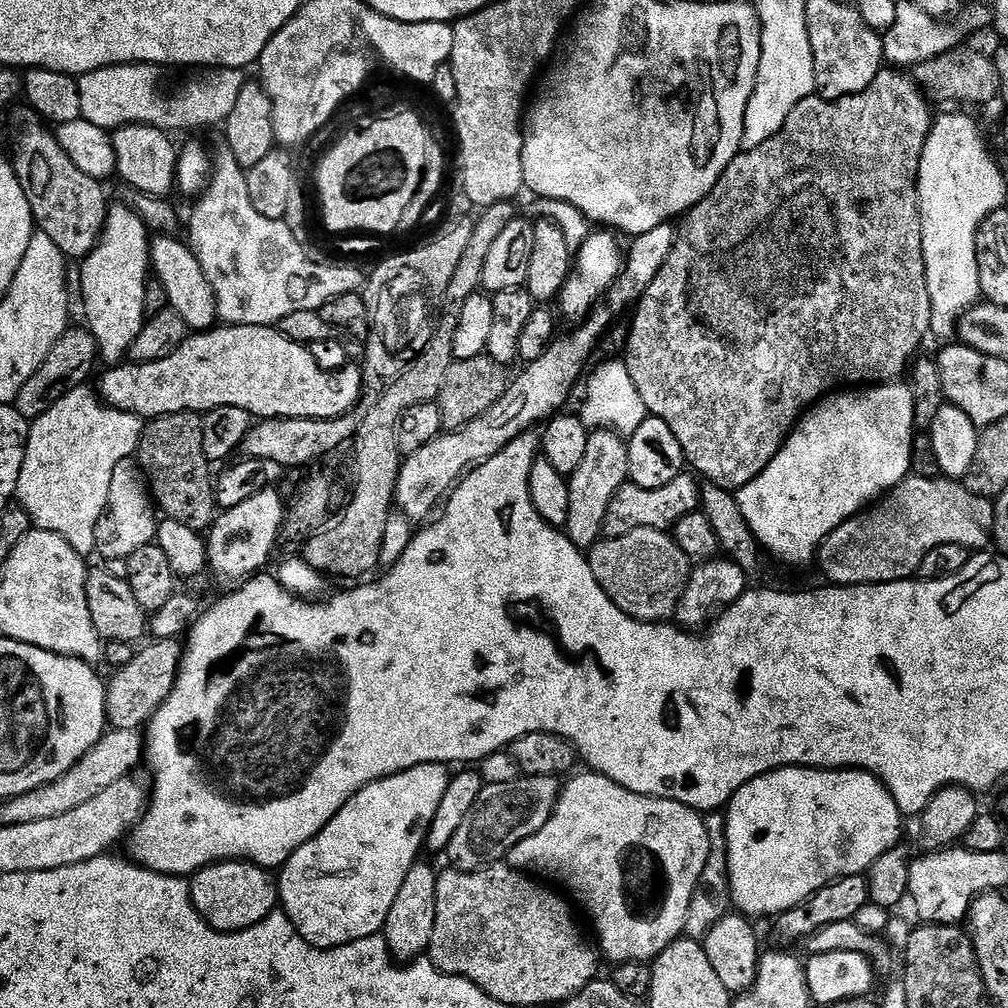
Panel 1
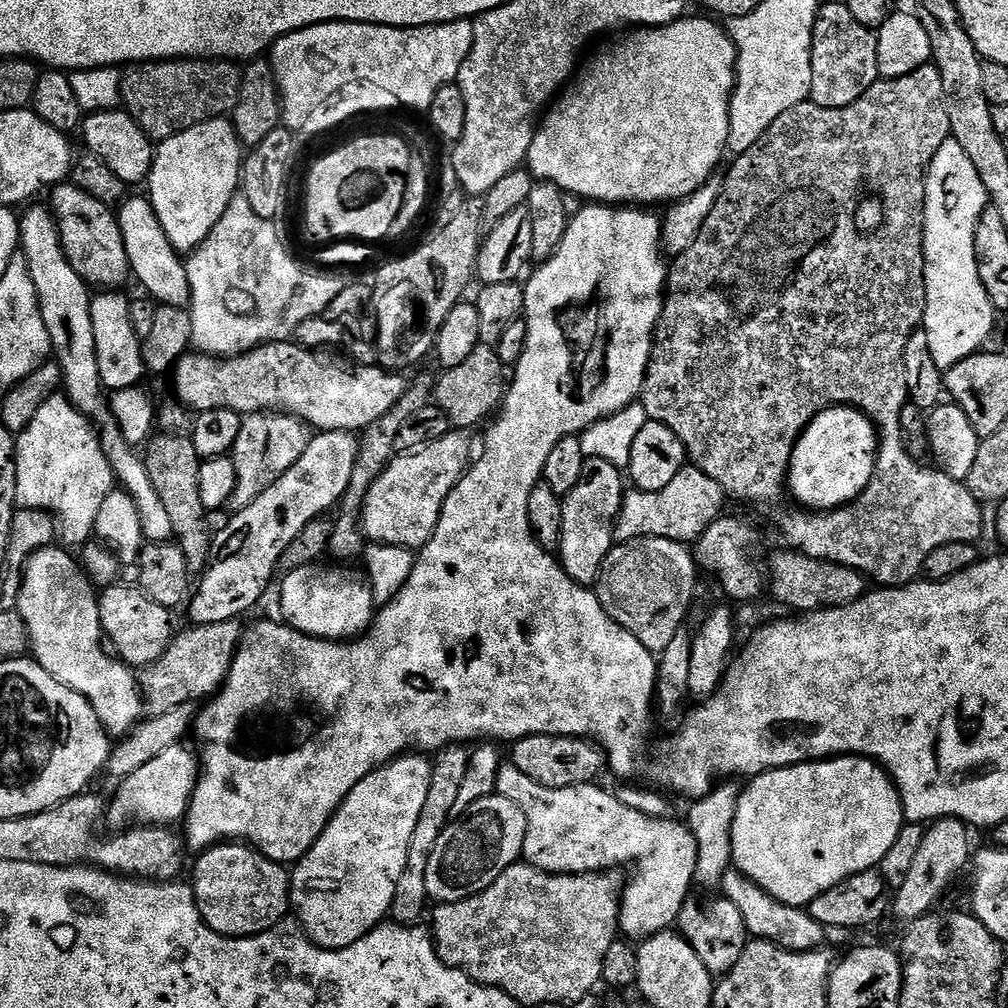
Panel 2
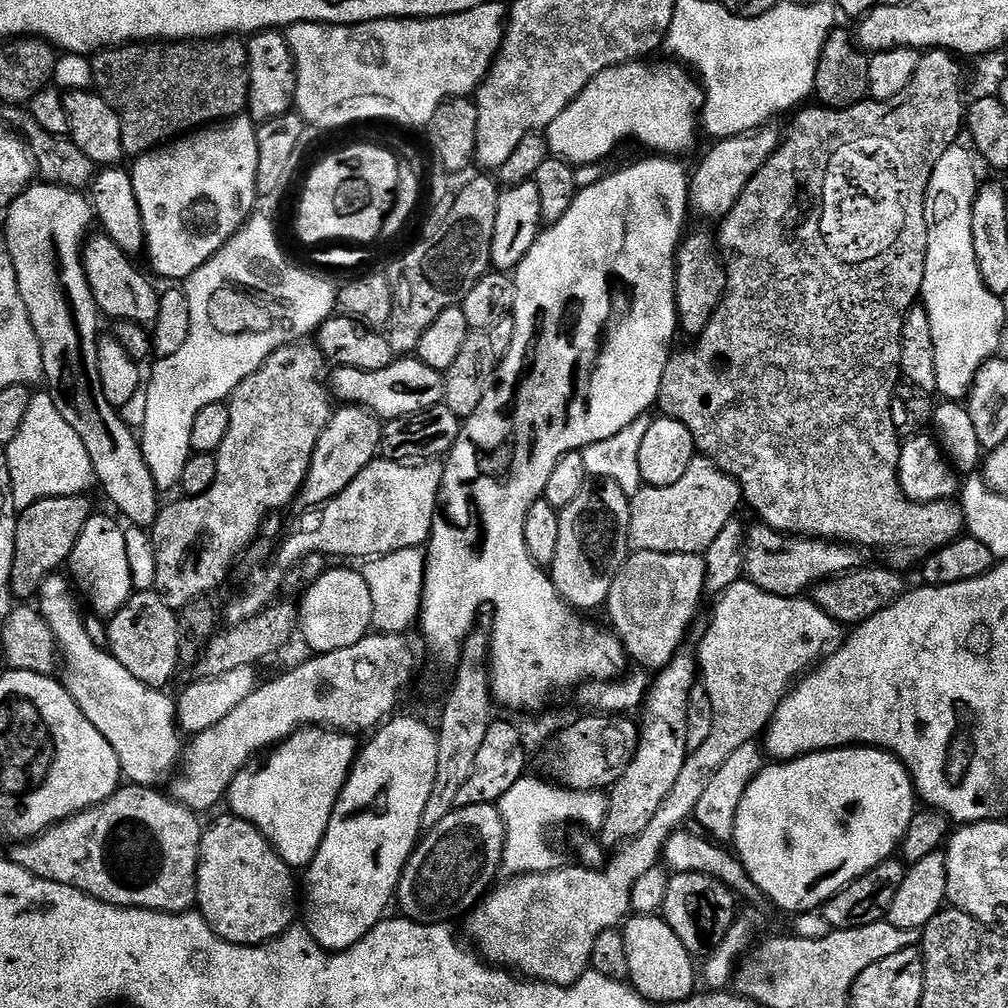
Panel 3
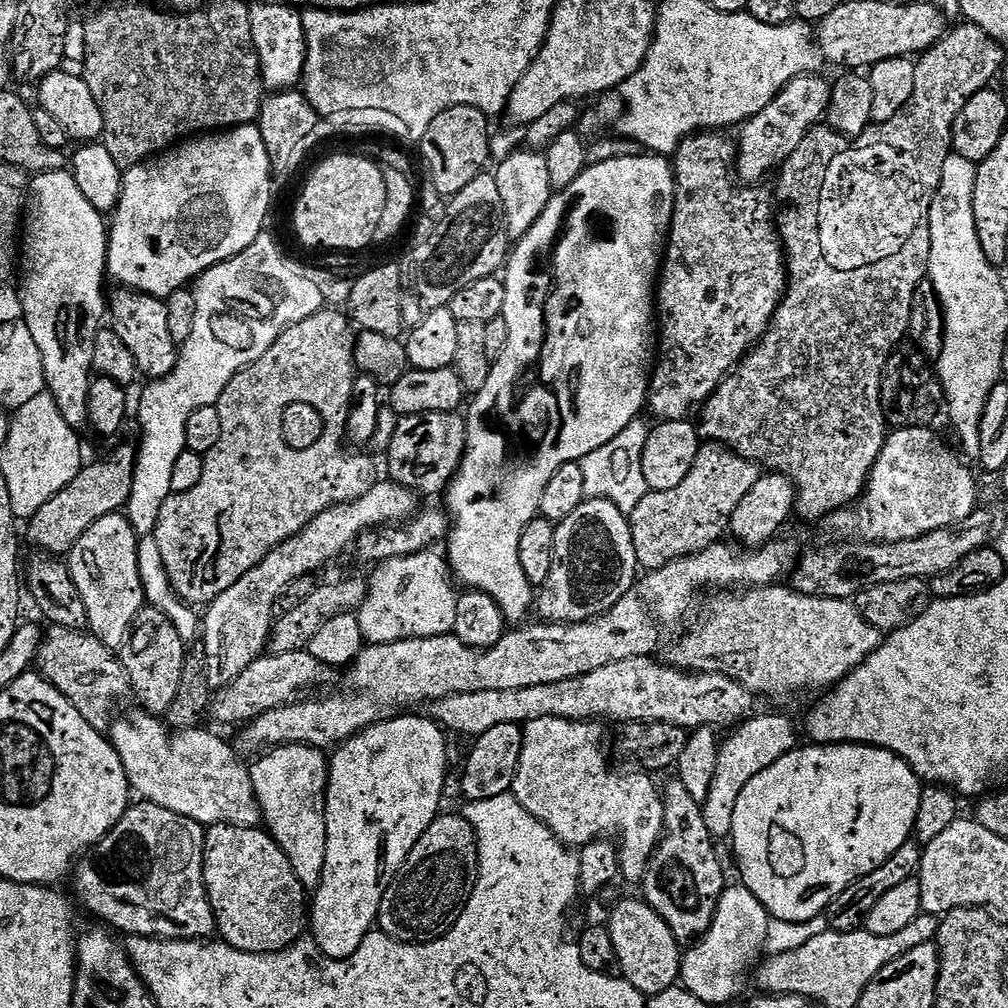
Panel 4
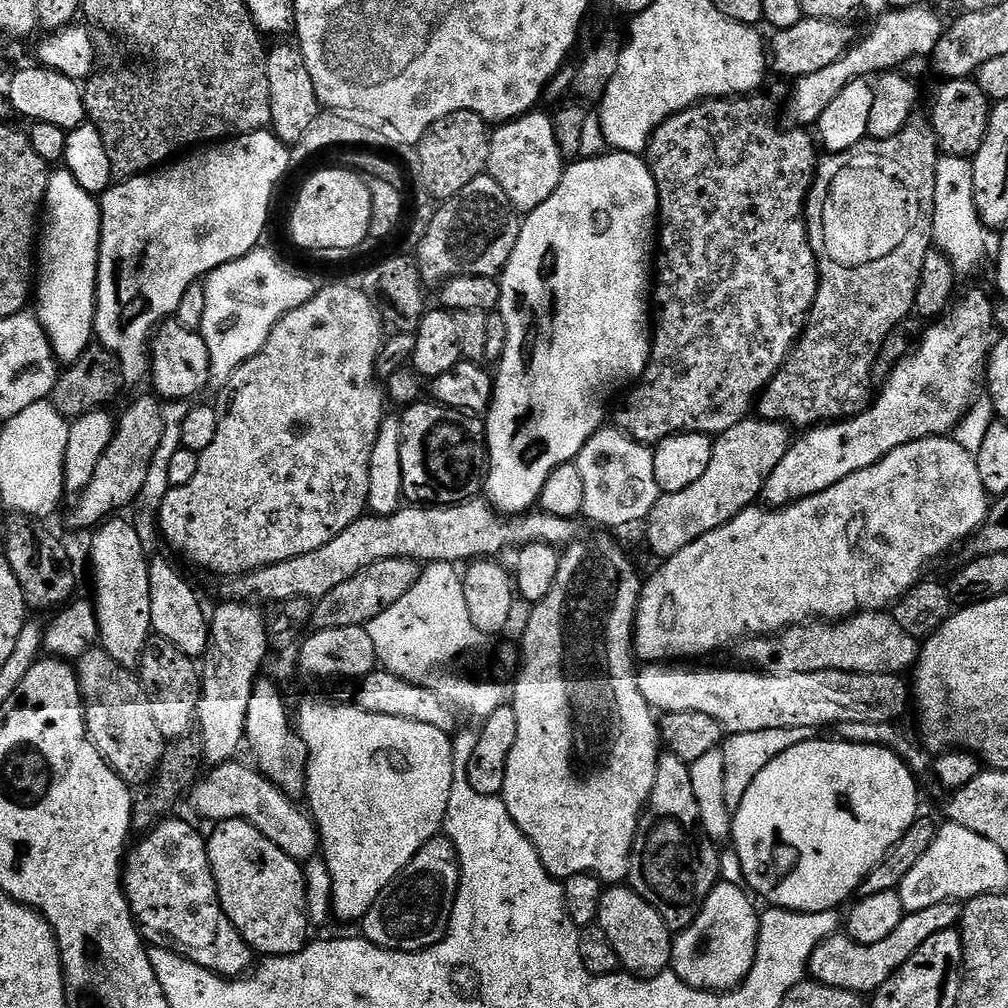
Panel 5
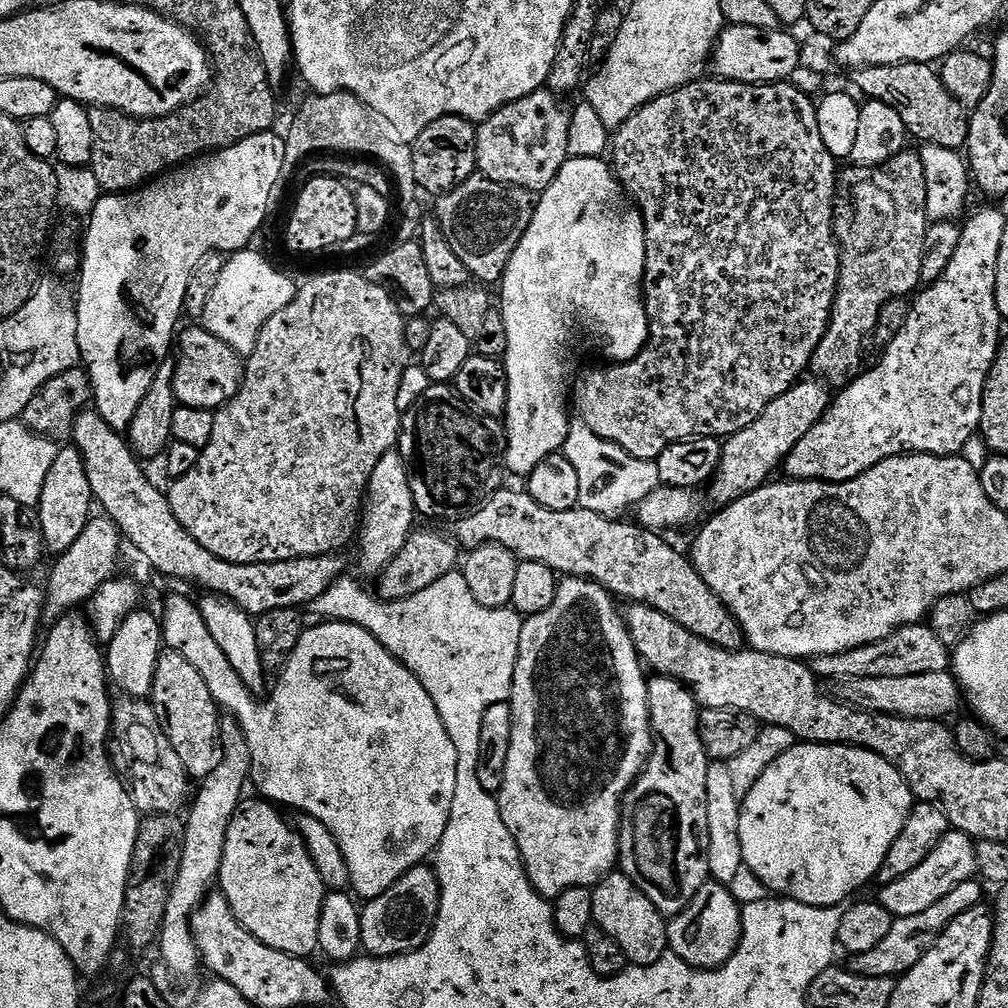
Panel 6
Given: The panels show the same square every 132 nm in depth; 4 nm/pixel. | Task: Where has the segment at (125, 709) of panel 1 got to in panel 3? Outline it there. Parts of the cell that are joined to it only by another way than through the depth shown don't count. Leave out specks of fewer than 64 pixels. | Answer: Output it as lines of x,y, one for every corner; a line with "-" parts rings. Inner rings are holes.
273,602
254,618
246,618
246,622
234,624
217,631
212,641
204,647
204,654
198,665
199,675
221,676
230,670
238,670
238,666
251,668
259,665
259,660
272,656
288,639
298,632
298,608
292,602

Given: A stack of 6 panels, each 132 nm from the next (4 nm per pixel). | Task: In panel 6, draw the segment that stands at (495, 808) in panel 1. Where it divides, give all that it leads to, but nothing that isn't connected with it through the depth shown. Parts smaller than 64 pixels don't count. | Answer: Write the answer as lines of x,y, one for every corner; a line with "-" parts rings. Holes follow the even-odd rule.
417,866
412,868
390,890
378,894
378,898
367,901
363,905
360,913
362,922
362,938
360,943
363,951
370,956
400,956
403,952
413,952
415,948
428,941
428,936
432,933
432,927
436,925
436,915
440,909
440,883
435,871
428,866

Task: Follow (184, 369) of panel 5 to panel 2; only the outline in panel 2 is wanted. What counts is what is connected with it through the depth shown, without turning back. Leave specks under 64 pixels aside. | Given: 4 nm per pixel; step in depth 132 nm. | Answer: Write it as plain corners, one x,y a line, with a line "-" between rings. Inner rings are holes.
71,182
55,185
50,195
50,211
56,220
60,245
70,266
74,266
74,270
83,278
84,283
93,289
123,289
123,284
132,276
132,268
126,258
126,246
122,242
122,230
117,213

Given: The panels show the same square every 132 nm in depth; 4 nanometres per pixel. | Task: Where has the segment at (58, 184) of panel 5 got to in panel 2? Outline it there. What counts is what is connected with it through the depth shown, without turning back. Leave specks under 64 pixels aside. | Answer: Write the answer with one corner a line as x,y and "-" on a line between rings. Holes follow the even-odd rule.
47,207
32,208
20,216
20,248
30,266
30,278
34,280
34,290
38,294
42,322
46,322
46,330
50,334
55,363
60,365
64,375
63,395
68,397
68,401
81,414
91,419
99,432
100,445
108,455
113,477
118,481
119,487
128,492
137,504
143,539
148,542
171,541
172,527
170,518
166,518
162,498
158,498
158,493
154,491
154,482
150,482
150,474
146,470
141,453
125,438
120,429
116,415
110,407
109,397
105,395
106,389
100,383
98,358
94,350
94,322
90,322
92,296
89,285
84,283
74,266
70,266
60,245
56,220

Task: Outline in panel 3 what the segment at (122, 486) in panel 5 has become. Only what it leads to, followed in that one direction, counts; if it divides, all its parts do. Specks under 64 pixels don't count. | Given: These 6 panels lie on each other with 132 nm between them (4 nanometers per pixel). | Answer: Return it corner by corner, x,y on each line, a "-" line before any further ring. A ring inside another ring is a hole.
87,495
63,496
62,498
46,498
42,502
34,502
34,506
23,509
16,521
16,541
14,542
14,562
10,574
10,586
13,597
20,602
28,602
39,597
42,582
50,576
57,575
60,567
67,565
72,559
72,551
86,526
86,522
94,515
94,508

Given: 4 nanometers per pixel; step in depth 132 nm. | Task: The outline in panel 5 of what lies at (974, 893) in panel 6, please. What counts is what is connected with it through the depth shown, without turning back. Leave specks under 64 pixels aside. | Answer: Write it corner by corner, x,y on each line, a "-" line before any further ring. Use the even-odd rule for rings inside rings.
951,900
938,902
938,906
930,906
926,910
907,913
902,922
898,922
897,928
887,938
882,938
882,942
859,944
847,934
829,936
812,952
808,972
811,979
826,986
842,986
842,990
854,990
861,994
875,993
911,956
918,954
926,938
934,938
934,934
956,928
960,922
961,911
961,905

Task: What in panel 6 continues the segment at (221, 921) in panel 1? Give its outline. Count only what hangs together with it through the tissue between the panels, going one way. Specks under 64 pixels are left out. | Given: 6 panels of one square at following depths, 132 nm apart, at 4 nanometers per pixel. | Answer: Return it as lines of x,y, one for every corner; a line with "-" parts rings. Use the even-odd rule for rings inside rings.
263,798
248,799
241,799
226,830
226,846
222,850
222,866
218,877
219,891
224,893
234,918
238,918
241,926
254,934
258,942
282,954
297,958
311,957
311,952
315,953
320,947
318,922
326,895
324,879
322,874
318,874
318,866
314,866
314,858
310,858
304,839
289,821
288,824
284,821
285,813

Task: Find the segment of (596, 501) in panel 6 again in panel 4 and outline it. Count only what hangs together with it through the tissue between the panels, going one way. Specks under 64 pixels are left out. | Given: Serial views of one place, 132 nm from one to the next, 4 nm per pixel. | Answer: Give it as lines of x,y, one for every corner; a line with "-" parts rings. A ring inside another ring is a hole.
640,418
633,420
630,426
626,426
626,430
622,430
622,434
610,438
606,446
598,446
598,450
579,461
586,481
586,497
614,502
614,506
618,506
618,510
625,514
633,512
650,490
646,474
642,474
642,454
650,428
642,421

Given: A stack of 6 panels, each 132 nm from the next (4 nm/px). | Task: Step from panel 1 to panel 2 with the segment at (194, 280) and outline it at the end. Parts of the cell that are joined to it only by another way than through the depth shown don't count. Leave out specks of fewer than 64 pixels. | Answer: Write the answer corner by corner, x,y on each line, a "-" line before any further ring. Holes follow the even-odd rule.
129,195
118,208
118,219
122,230
122,242
126,246
126,258
132,268
132,276
141,284
143,291
160,306
188,308
192,302
187,263
181,253
166,238
162,222
154,214
154,206
147,195

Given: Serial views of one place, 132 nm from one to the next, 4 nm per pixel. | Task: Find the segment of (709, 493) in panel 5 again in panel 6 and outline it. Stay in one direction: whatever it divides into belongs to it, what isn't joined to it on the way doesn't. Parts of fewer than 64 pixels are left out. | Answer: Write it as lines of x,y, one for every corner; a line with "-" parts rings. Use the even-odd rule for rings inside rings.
801,379
786,394
778,394
746,430
738,430
738,434
727,437
720,449
720,464
716,474
710,481
712,496
717,505
733,504
738,498
763,488
773,479
772,471
779,469
785,456
810,434
812,427
828,412
830,389
819,379

